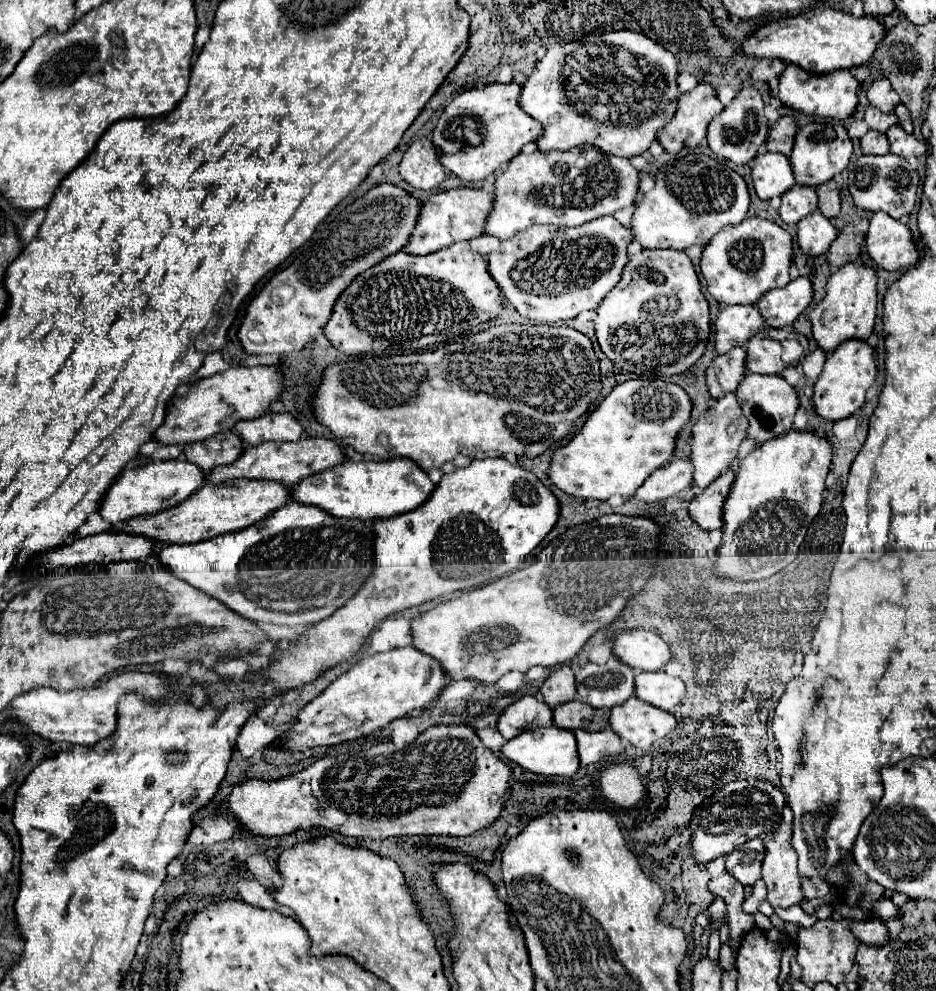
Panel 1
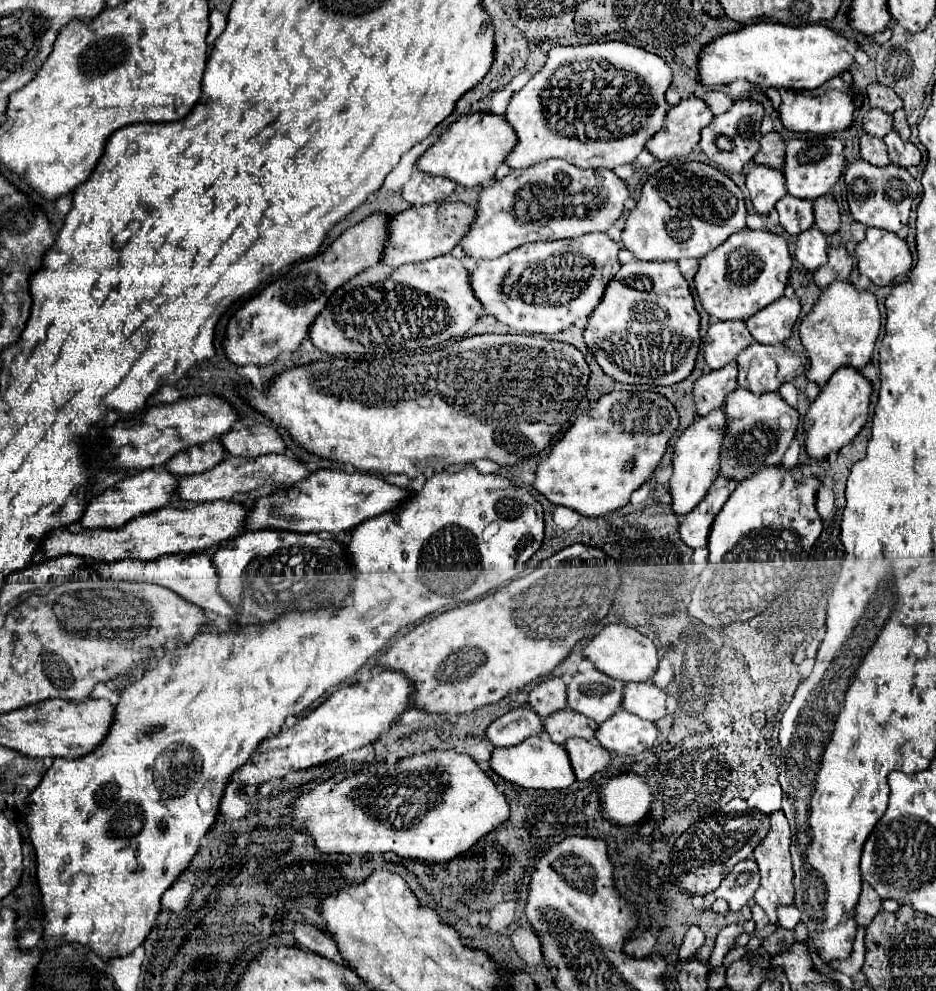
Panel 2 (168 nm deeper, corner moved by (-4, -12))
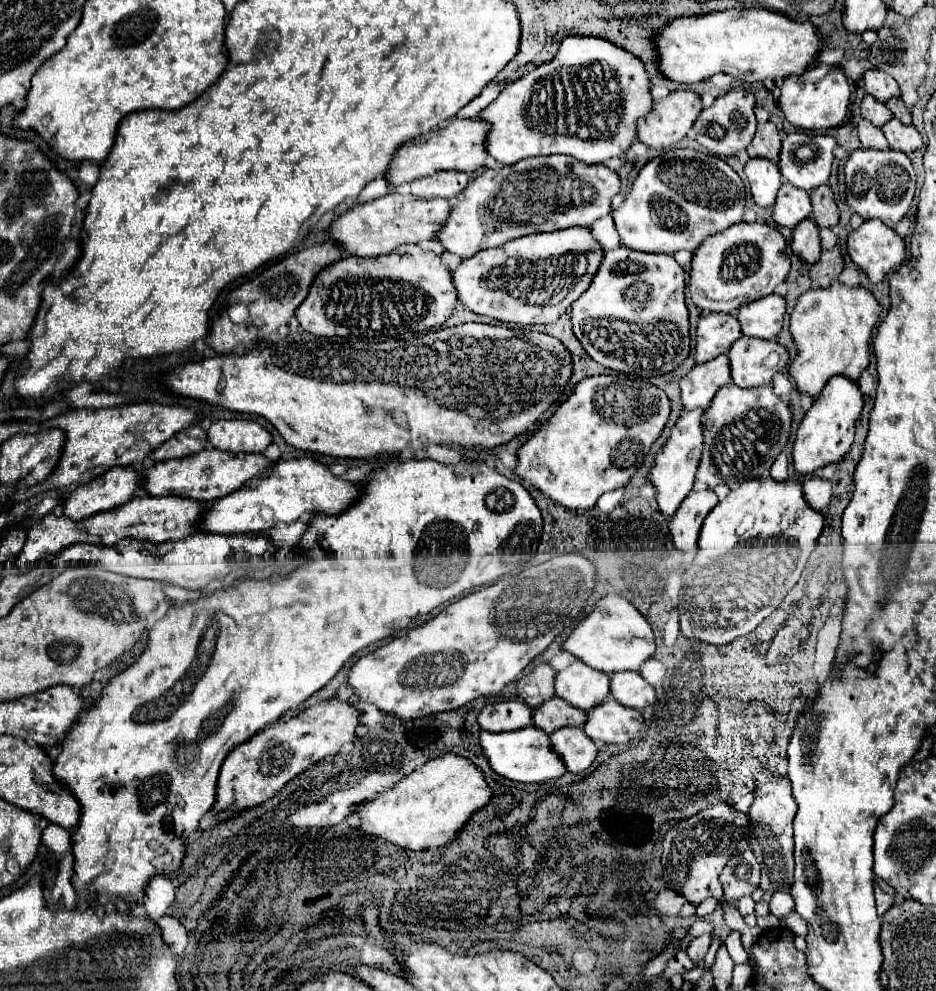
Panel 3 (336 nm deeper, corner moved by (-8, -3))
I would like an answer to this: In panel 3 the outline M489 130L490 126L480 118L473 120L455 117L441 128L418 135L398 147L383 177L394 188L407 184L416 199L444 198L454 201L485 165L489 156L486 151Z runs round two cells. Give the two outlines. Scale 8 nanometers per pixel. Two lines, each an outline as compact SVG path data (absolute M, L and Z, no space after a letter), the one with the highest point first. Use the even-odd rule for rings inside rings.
M455 117L441 128L434 128L424 135L418 135L417 138L398 147L383 177L388 180L388 184L396 188L402 184L409 185L421 177L434 175L437 171L455 170L474 176L482 171L489 156L486 151L489 130L490 126L480 118L473 120Z
M437 171L434 175L421 177L409 183L416 199L444 198L454 201L471 182L473 175L462 171Z

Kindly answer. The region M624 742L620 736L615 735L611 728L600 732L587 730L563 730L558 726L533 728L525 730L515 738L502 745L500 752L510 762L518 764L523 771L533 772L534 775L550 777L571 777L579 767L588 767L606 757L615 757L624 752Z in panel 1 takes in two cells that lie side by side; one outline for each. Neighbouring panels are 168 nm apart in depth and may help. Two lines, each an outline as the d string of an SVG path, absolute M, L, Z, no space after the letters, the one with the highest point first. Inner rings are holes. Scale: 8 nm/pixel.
M555 725L525 730L503 744L500 752L504 758L523 768L523 771L533 772L534 775L571 777L579 769L577 743L573 731L563 730Z
M611 728L600 732L573 730L577 743L579 767L588 767L606 757L615 757L624 752L624 742Z

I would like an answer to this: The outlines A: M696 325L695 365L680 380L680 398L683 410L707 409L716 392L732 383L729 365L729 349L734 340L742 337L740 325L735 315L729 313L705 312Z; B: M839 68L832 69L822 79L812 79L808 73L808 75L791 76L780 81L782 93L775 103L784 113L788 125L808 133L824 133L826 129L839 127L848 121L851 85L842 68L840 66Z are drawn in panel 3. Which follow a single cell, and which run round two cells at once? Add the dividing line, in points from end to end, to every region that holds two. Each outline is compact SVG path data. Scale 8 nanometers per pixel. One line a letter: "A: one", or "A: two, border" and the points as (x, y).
A: two, border (726, 354), (723, 353), (705, 362), (695, 364)
B: one

